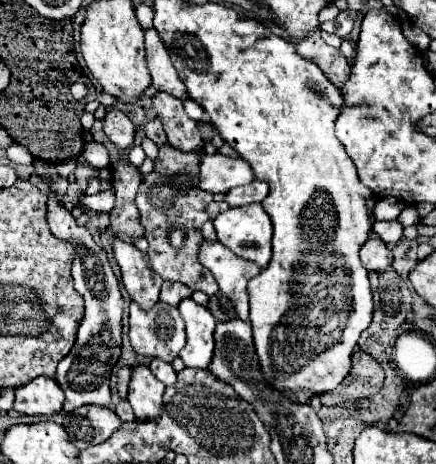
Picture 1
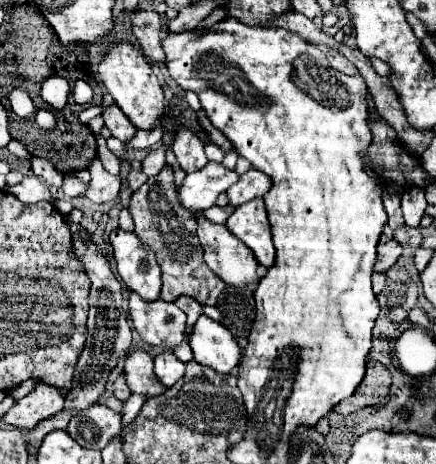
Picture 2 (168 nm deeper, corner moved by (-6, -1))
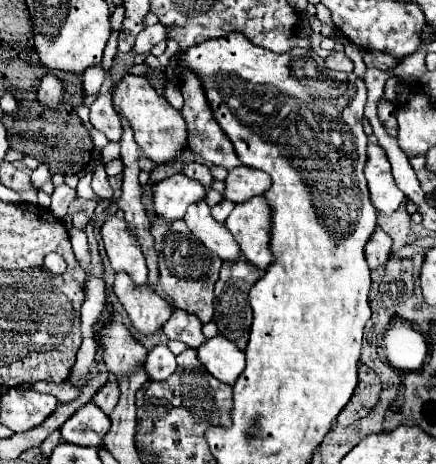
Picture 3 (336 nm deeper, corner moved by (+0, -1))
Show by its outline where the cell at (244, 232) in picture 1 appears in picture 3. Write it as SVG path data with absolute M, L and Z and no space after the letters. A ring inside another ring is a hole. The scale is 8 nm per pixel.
M253 197L237 203L225 221L243 255L259 269L265 269L269 257L269 205L265 197Z

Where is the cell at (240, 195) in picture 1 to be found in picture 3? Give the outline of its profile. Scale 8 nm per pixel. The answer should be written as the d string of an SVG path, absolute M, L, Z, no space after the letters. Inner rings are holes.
M239 165L237 169L231 169L225 179L225 199L241 203L255 195L263 195L269 189L269 185L271 177L267 173Z

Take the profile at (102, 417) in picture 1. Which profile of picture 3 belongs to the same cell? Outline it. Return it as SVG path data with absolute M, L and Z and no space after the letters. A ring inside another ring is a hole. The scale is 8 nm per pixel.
M89 401L63 423L61 437L73 445L99 447L109 431L109 425L111 419L93 401Z

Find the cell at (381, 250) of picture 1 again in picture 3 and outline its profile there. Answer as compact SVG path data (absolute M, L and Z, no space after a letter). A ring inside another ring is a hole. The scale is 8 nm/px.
M377 227L373 237L365 245L365 257L367 257L367 263L371 269L377 269L387 263L387 259L391 255L391 245L393 245L391 237L381 227Z

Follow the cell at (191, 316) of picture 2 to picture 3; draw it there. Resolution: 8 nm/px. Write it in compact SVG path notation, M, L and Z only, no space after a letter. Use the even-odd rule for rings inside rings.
M175 309L171 319L167 321L163 333L169 339L183 341L189 347L197 349L205 341L205 335L203 335L201 327L203 327L203 323L199 321L199 317L195 313L185 313L185 309Z

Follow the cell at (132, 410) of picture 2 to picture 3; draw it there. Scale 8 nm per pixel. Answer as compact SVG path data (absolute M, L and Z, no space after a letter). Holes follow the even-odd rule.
M157 345L149 351L145 361L145 373L151 381L165 381L175 371L175 355L167 345Z

